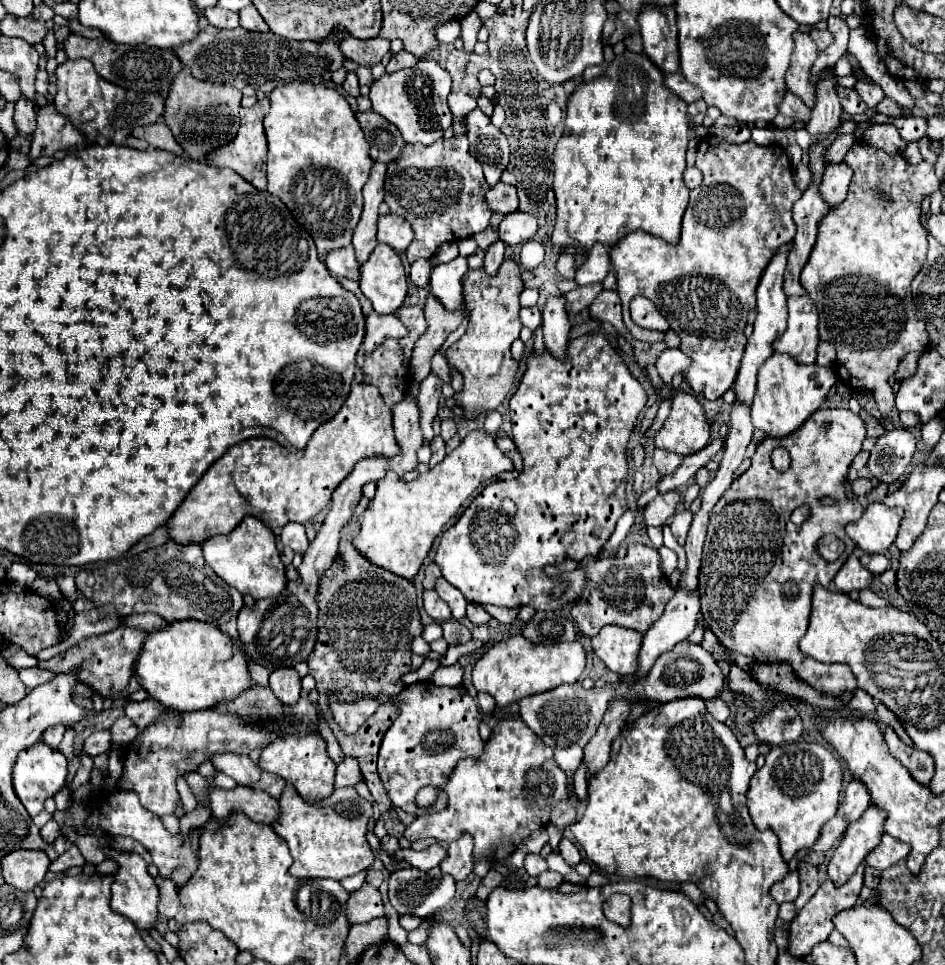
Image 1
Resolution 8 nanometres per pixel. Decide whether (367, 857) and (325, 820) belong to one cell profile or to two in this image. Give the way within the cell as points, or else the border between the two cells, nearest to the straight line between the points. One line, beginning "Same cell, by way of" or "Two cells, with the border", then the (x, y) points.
Same cell, by way of (340, 844)

